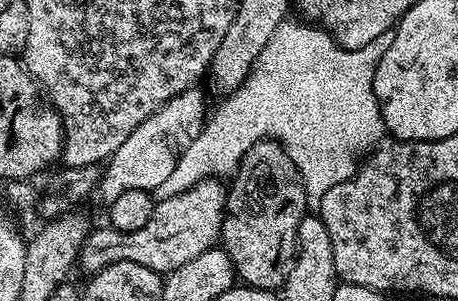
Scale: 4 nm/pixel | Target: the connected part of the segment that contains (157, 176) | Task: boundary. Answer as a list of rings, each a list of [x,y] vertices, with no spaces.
[[[199,87],[190,88],[188,91],[170,98],[170,102],[166,102],[150,118],[146,118],[146,122],[142,122],[133,130],[130,138],[126,138],[126,142],[122,142],[122,146],[118,146],[118,150],[114,150],[114,154],[106,161],[100,183],[96,189],[102,203],[112,204],[115,198],[127,190],[146,189],[154,192],[173,173],[174,166],[180,160],[182,153],[190,146],[190,142],[194,142],[194,138],[198,138],[198,134],[204,130],[206,111],[204,112],[204,96],[200,91]]]

